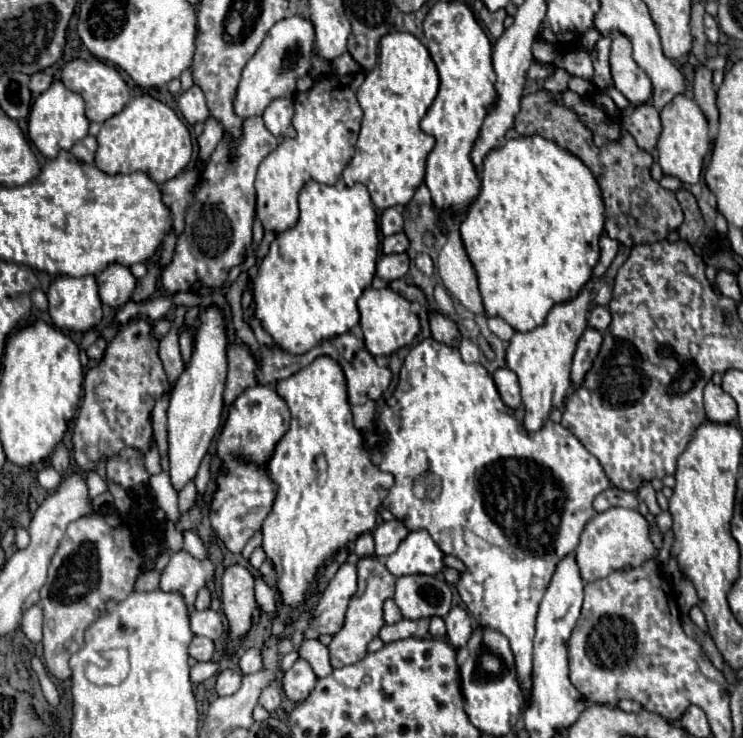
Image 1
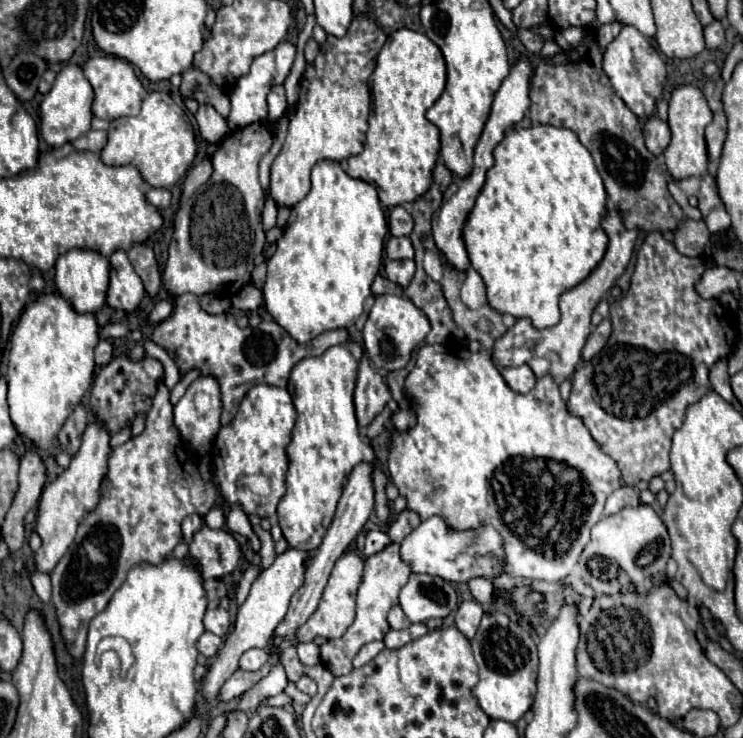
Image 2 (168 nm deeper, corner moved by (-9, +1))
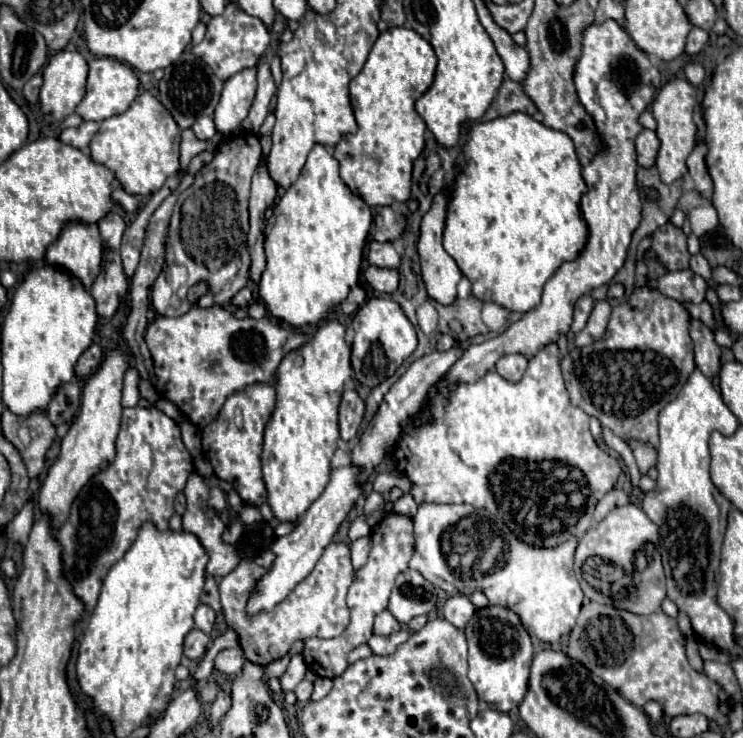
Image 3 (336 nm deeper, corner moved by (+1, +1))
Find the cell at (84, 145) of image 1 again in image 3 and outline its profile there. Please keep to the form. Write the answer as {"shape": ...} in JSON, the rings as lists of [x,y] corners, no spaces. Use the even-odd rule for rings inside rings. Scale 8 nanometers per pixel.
{"shape":[[[87,120],[87,122],[83,122],[83,124],[77,126],[77,128],[67,128],[67,130],[63,130],[59,138],[61,138],[65,144],[69,144],[69,146],[75,146],[75,148],[87,152],[87,150],[89,150],[89,142],[91,142],[93,134],[97,132],[97,128],[99,128],[97,122]]]}

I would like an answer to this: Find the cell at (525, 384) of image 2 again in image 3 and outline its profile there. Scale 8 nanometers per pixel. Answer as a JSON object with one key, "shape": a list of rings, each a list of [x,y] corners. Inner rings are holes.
{"shape":[[[507,354],[497,360],[497,372],[511,382],[517,382],[527,368],[527,358],[523,354]]]}

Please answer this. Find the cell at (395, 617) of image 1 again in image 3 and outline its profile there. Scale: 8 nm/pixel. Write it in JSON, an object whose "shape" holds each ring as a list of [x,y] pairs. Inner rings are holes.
{"shape":[[[383,610],[377,618],[375,618],[375,628],[373,628],[373,634],[379,634],[379,636],[391,636],[393,632],[397,632],[401,626],[399,622],[393,618],[393,614],[389,610]]]}

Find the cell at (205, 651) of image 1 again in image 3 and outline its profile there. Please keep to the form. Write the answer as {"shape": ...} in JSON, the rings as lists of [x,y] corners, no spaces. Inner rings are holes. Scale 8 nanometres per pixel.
{"shape":[[[193,628],[193,630],[185,636],[185,642],[183,642],[183,654],[185,654],[189,660],[199,660],[199,658],[205,654],[207,644],[209,644],[209,636],[203,634],[201,630]]]}

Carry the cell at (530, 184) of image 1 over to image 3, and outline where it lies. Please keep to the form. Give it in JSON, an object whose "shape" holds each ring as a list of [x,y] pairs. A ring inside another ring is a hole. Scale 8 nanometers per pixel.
{"shape":[[[511,112],[489,122],[473,124],[461,154],[465,170],[459,170],[447,188],[449,202],[443,246],[471,280],[473,294],[481,302],[495,302],[509,312],[529,312],[539,304],[545,282],[563,262],[573,260],[581,252],[589,234],[579,210],[579,200],[587,192],[587,184],[583,182],[573,142],[563,132],[547,128],[529,114]]]}

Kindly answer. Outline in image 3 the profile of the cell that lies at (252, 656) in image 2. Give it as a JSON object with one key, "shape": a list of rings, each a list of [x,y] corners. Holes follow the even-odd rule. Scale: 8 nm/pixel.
{"shape":[[[227,648],[215,656],[215,668],[229,676],[235,676],[237,672],[241,672],[241,664],[245,664],[245,662],[247,660],[245,660],[245,654],[241,652],[241,648]]]}

